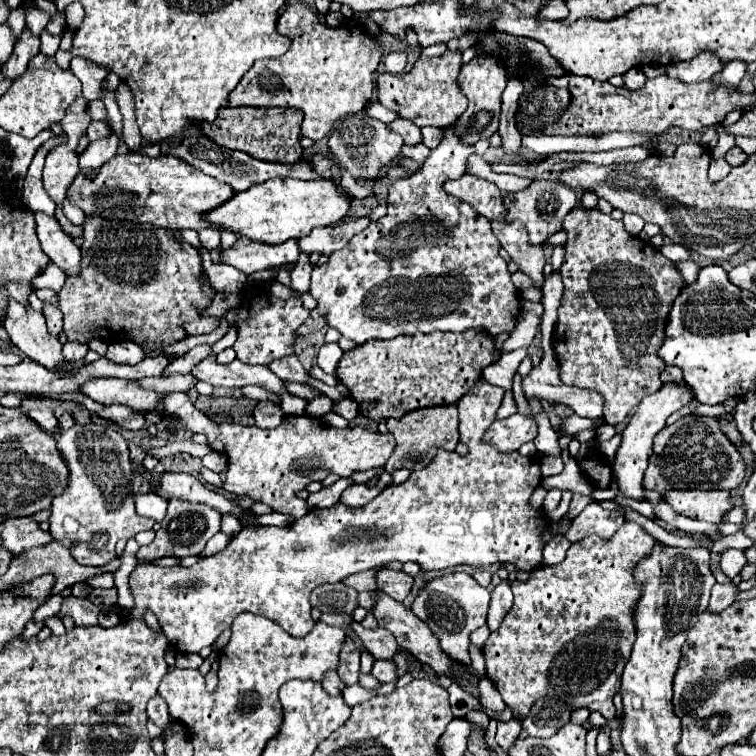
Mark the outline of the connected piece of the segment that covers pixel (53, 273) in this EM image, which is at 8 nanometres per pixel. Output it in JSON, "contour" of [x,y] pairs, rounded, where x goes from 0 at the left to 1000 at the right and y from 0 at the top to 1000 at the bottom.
{"contour":[[[63,351],[61,358],[56,364],[50,364],[48,369],[42,369],[45,382],[69,382],[69,385],[79,385],[85,380],[85,361],[74,353],[74,351]]]}

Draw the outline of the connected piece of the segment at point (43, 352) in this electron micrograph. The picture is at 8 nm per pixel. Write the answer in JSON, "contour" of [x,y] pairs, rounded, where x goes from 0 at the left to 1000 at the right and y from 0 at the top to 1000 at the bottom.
{"contour":[[[24,398],[11,401],[8,422],[3,422],[3,433],[11,438],[13,451],[34,467],[42,478],[58,483],[69,491],[87,491],[82,483],[82,454],[77,446],[69,446],[61,435],[58,417],[42,411],[40,406],[26,403]]]}

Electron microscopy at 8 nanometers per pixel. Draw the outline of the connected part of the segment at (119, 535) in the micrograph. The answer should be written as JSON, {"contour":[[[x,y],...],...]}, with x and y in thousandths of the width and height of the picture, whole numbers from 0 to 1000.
{"contour":[[[116,560],[116,562],[98,562],[95,567],[85,570],[79,578],[77,578],[77,594],[82,599],[82,604],[87,607],[90,612],[90,620],[93,620],[93,639],[90,639],[90,647],[79,655],[79,657],[71,657],[69,663],[69,681],[66,681],[66,705],[74,716],[79,716],[82,721],[90,721],[95,737],[106,745],[106,747],[140,747],[143,742],[148,742],[153,737],[153,718],[159,713],[175,713],[175,708],[180,708],[183,702],[196,702],[201,700],[204,694],[204,687],[196,687],[196,684],[185,684],[177,673],[177,652],[175,652],[175,623],[172,623],[172,610],[169,610],[169,586],[164,583],[161,573],[153,570],[151,562],[127,562],[127,560]]]}

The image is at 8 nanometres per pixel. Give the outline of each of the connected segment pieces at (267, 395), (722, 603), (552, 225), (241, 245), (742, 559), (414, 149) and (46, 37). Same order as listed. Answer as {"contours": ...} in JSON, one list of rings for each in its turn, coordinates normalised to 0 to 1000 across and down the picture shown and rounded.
{"contours":[[[[320,512],[317,515],[320,517],[320,522],[323,525],[328,525],[328,528],[336,528],[336,530],[349,530],[349,528],[362,528],[362,530],[368,530],[370,533],[370,528],[368,528],[368,522],[360,522],[357,517],[347,517],[344,512]]],[[[947,771],[947,774],[942,776],[942,790],[939,790],[939,798],[937,798],[937,806],[934,806],[934,808],[952,811],[952,808],[958,808],[963,800],[971,798],[971,790],[974,790],[974,776],[971,776],[968,771],[963,771],[963,774]]],[[[709,237],[698,250],[685,253],[685,255],[672,255],[667,261],[667,271],[669,271],[669,282],[667,282],[667,292],[690,292],[698,313],[701,313],[701,324],[720,324],[720,319],[733,311],[735,306],[743,303],[743,292],[746,287],[754,282],[754,276],[759,276],[759,271],[765,269],[759,250],[735,242],[735,239],[722,239],[722,237]]],[[[317,313],[307,329],[299,329],[294,335],[291,345],[331,364],[365,351],[392,348],[394,337],[394,319],[378,319],[370,324],[344,324],[339,319],[328,319],[328,313]]],[[[963,726],[952,734],[952,753],[968,766],[987,747],[987,734],[979,726]]],[[[534,192],[532,194],[532,205],[542,208],[542,210],[548,210],[553,216],[561,216],[566,210],[566,202],[569,202],[569,197],[563,192],[545,192],[545,194]]],[[[56,41],[56,46],[53,46],[53,70],[56,73],[71,75],[71,70],[77,67],[77,60],[79,60],[79,49],[71,49],[71,46]]]]}

